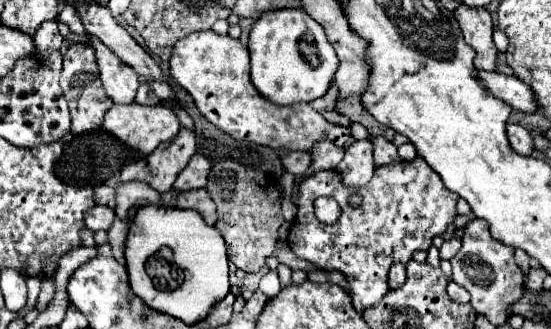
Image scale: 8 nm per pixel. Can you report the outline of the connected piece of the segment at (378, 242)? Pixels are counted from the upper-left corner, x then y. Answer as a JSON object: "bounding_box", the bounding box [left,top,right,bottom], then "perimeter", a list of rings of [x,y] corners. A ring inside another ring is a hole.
{"bounding_box":[288,157,460,313],"perimeter":[[[422,157],[376,167],[372,181],[362,189],[348,189],[338,183],[334,191],[330,191],[330,175],[338,173],[334,169],[320,169],[304,177],[300,183],[298,215],[292,223],[288,245],[298,257],[312,261],[324,271],[342,271],[350,281],[352,303],[356,311],[362,313],[390,291],[388,269],[392,263],[408,263],[414,251],[428,251],[432,237],[442,235],[448,225],[454,223],[458,217],[456,203],[460,197],[444,187],[440,175],[436,175]],[[322,195],[336,199],[342,207],[342,217],[334,225],[324,225],[314,217],[312,203]],[[352,195],[362,197],[362,205],[356,209],[348,203]]]}

